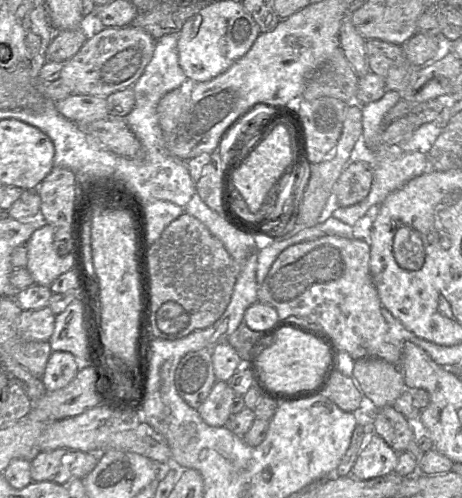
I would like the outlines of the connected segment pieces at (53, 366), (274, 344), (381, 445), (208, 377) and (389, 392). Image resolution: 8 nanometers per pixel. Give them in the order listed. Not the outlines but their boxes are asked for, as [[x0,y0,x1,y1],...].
[[41,351,87,392],[253,326,329,392],[351,435,398,480],[175,349,216,410],[352,358,407,409]]

